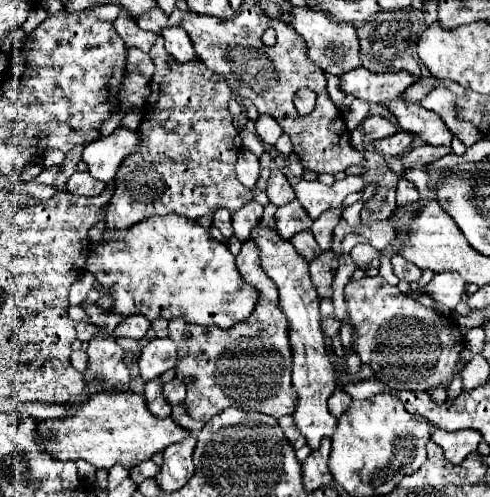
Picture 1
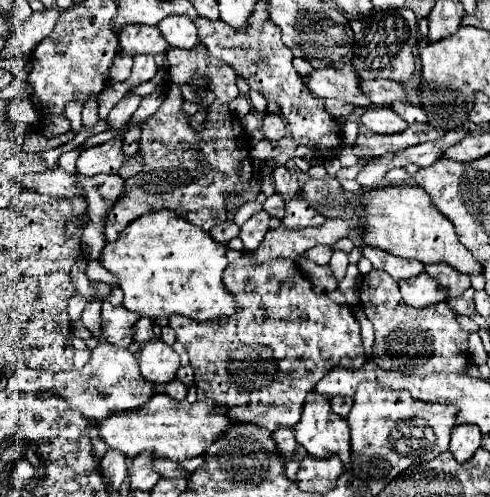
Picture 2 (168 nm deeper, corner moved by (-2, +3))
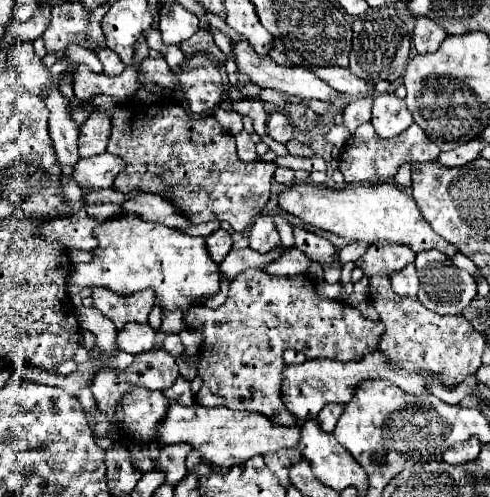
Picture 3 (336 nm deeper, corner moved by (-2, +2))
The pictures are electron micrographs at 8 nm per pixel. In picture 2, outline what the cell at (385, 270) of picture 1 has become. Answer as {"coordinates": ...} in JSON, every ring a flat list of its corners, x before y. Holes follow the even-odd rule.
{"coordinates":[[425,271,407,279,399,281,399,291,403,295,403,301,411,307,423,307,423,305,435,305,443,301,445,293,437,289,435,279,431,279]]}

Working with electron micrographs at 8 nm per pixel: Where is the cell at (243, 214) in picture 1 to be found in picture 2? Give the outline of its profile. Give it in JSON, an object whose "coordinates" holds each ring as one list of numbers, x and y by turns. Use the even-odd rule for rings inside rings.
{"coordinates":[[259,211,241,227,239,237,241,237,247,251,255,251,259,247,259,241,263,241,263,237,269,229,269,219,271,217,267,211]]}

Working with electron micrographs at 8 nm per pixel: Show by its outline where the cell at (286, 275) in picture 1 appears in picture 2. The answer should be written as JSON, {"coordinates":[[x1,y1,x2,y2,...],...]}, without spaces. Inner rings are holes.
{"coordinates":[[311,391,305,399,305,407,303,407,303,415,301,421,293,427,295,431,295,439,297,443,311,455,311,457,329,457,329,455,337,455,345,467,345,471,351,471,351,443,349,443,349,427,347,421,337,417,335,413,331,413,329,407,329,399,323,395,317,395,315,391]]}

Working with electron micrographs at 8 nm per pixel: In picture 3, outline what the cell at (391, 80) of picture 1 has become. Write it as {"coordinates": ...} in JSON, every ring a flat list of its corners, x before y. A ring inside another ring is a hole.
{"coordinates":[[243,40,239,44,233,44,233,52,237,56,237,66,239,66,239,72,245,72,249,76,249,80,261,88,273,88,273,90,281,90,283,94,287,96,297,96,305,102,309,100,323,100,323,102,329,102,329,104,337,104,341,102,341,92,333,90,327,82,323,82,315,70,311,68,305,68,305,66,279,66,271,56,259,56,255,54,255,50]]}

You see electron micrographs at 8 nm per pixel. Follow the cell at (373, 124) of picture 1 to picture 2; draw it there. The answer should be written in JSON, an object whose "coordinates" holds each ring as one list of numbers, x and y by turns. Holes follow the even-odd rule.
{"coordinates":[[371,107,361,115,361,123,379,135,393,135,407,129,407,121,401,119,389,107]]}

